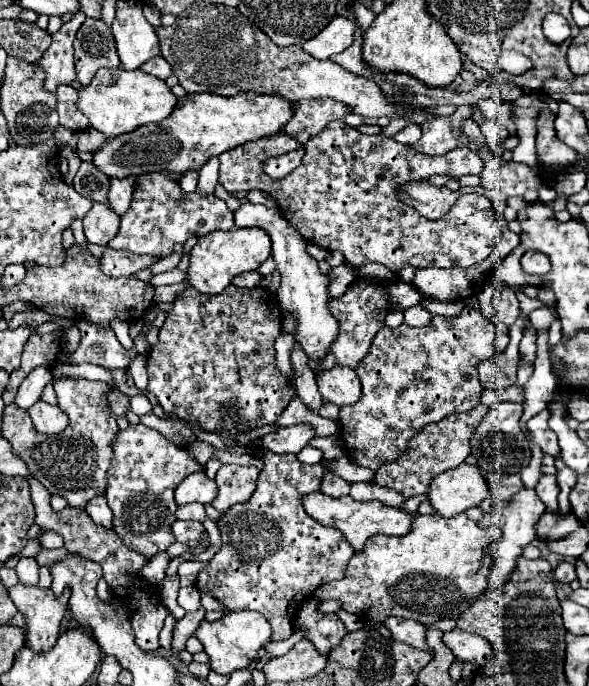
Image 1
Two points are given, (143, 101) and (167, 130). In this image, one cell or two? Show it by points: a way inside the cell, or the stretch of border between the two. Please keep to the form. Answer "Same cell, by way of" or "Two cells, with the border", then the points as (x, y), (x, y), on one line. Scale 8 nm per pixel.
Two cells, with the border (106, 137), (117, 137), (127, 132), (132, 132), (135, 128), (140, 128), (145, 124), (158, 124), (162, 122), (167, 116), (171, 115), (178, 100)

